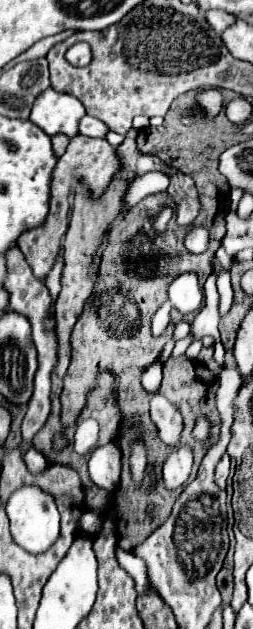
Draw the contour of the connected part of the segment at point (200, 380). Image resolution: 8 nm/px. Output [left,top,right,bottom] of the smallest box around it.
[158,357,216,481]

